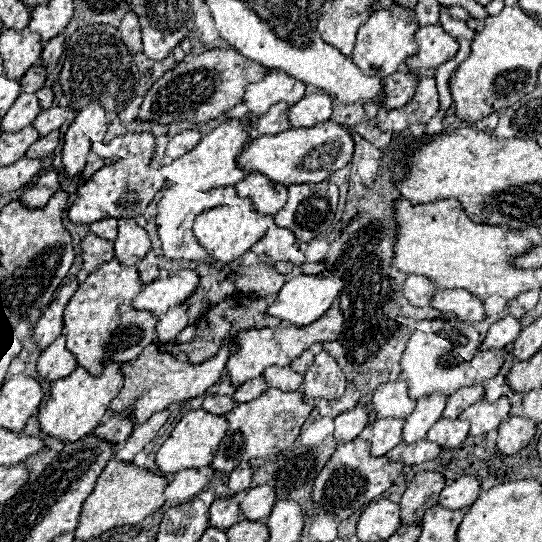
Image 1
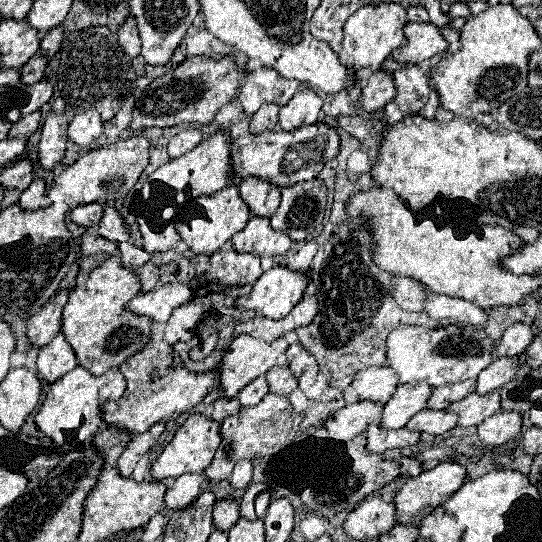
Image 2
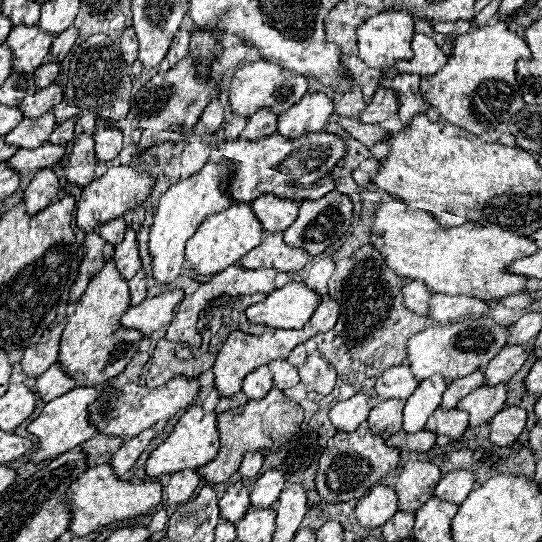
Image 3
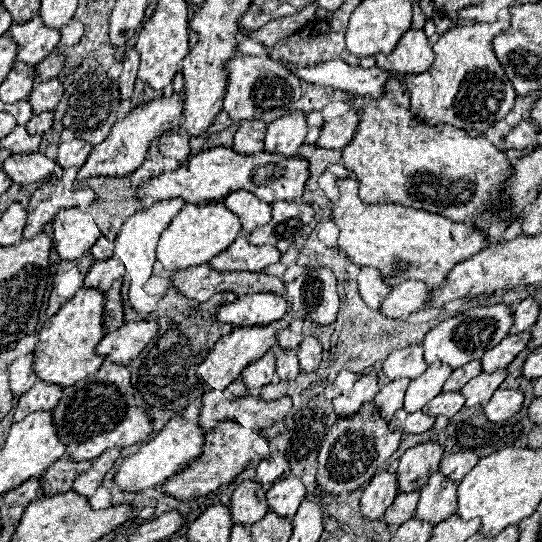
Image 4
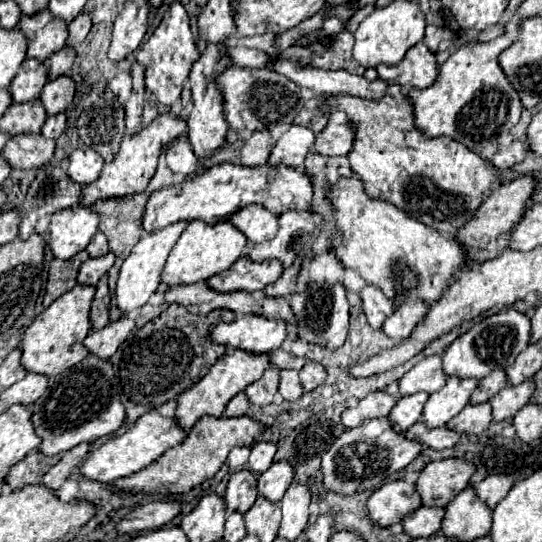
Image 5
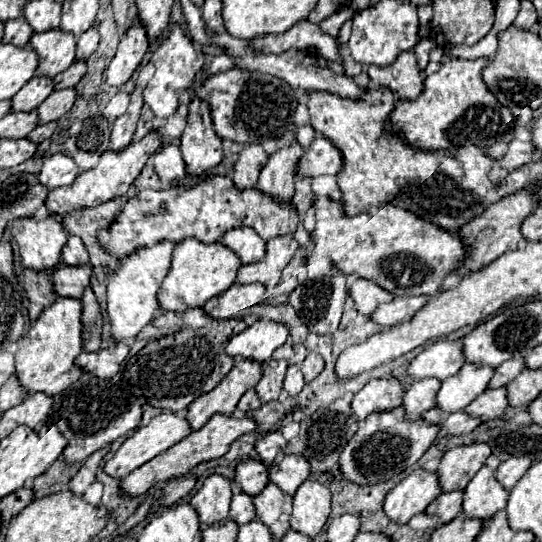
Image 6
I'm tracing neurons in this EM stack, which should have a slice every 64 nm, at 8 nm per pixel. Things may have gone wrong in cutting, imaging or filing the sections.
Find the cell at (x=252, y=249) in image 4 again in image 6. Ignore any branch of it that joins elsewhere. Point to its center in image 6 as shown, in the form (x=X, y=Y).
(x=240, y=300)

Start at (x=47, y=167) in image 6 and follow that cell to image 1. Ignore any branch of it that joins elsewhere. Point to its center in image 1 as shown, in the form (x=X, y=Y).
(x=90, y=126)

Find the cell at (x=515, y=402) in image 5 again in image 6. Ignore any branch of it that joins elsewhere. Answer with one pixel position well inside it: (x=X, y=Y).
(x=523, y=391)

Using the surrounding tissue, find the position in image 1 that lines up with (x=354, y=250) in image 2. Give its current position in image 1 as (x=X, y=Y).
(x=361, y=252)

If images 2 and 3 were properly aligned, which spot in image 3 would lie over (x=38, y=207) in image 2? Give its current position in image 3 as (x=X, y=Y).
(x=49, y=200)

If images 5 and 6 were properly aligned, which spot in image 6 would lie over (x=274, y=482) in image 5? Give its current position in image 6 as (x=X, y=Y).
(x=282, y=476)

